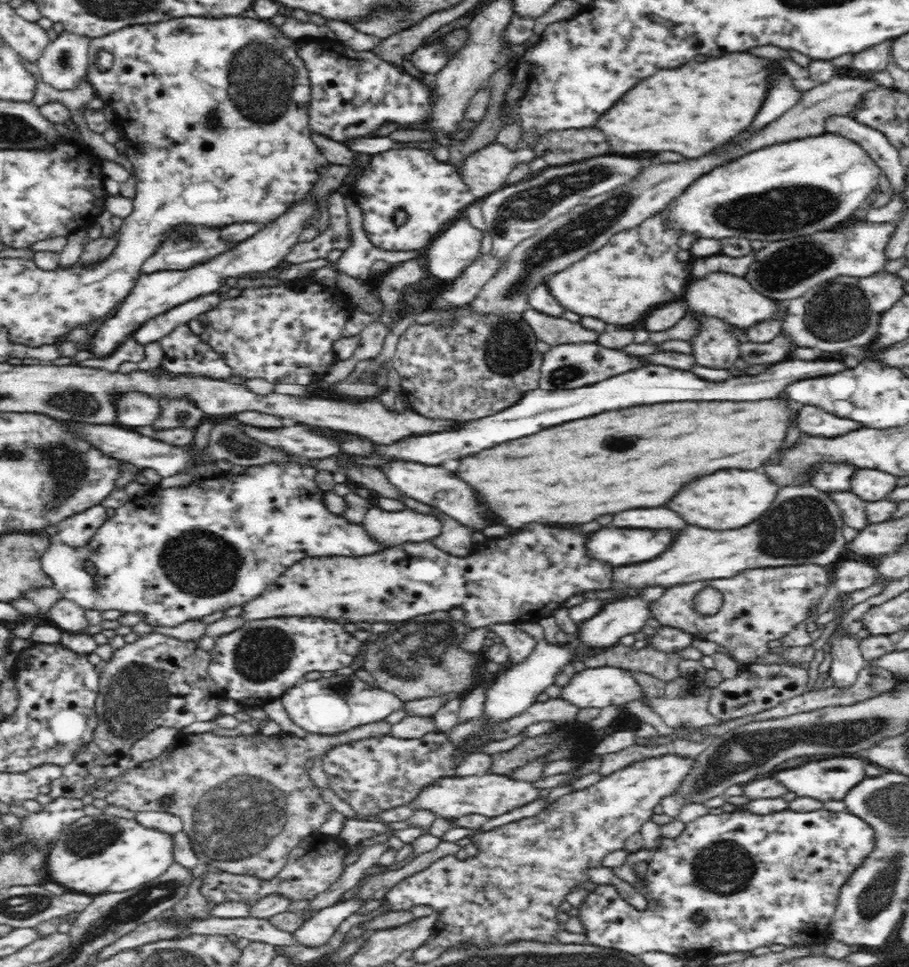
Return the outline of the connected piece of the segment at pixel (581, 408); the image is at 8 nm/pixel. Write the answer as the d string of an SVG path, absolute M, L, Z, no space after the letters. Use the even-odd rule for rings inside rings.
M786 360L778 362L772 368L768 368L760 376L742 376L736 380L728 380L724 384L704 384L704 380L698 380L688 370L676 370L676 368L664 368L664 366L644 366L630 372L624 372L620 376L612 376L608 380L602 380L594 386L586 388L574 388L574 390L560 390L560 392L546 392L546 390L532 390L522 396L514 406L503 408L492 416L456 423L450 430L441 430L431 433L409 434L404 440L398 440L394 444L376 444L374 450L368 455L342 454L338 458L340 466L346 468L382 468L396 460L404 462L416 462L423 465L438 466L446 460L466 458L470 454L478 454L480 450L492 448L496 444L502 444L506 440L514 440L520 436L530 436L546 426L564 424L570 420L586 418L600 414L604 410L616 410L624 406L638 406L638 404L656 404L656 402L680 402L680 400L762 400L762 398L776 398L782 388L786 388L790 382L812 378L812 376L828 376L846 370L848 366L844 360Z

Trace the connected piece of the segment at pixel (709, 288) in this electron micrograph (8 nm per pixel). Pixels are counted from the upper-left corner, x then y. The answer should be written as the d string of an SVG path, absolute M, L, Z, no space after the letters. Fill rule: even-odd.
M728 274L710 276L702 282L692 282L688 286L688 292L684 292L687 304L690 304L689 312L698 316L714 316L722 318L725 322L732 323L740 329L755 327L764 322L783 320L787 313L785 308L780 308L780 302L756 292L752 285L744 278Z

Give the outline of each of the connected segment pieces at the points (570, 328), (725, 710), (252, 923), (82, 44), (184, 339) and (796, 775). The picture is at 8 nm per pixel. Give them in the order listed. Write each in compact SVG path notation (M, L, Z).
M534 309L521 312L522 321L526 323L536 335L537 340L542 340L550 346L558 344L574 344L574 342L594 342L596 334L572 324L568 320L558 320L552 316L544 316Z
M754 664L740 669L735 678L723 680L716 688L711 688L712 700L708 711L725 721L766 712L781 702L792 700L804 693L804 686L810 680L807 666L788 664Z
M210 917L206 920L190 922L188 932L198 934L228 935L246 937L252 942L266 942L276 948L280 946L302 946L298 939L294 939L291 932L284 932L268 919L261 918L217 918Z
M66 31L54 38L36 62L40 80L56 90L72 90L89 76L93 38Z
M188 325L178 326L159 343L165 354L165 362L161 367L168 372L187 372L216 380L226 380L235 375L224 357L192 333Z
M828 758L828 760L816 760L810 764L800 765L800 768L784 769L784 772L772 773L774 779L782 781L796 796L809 796L821 802L843 801L846 794L856 788L866 776L866 764L860 758Z

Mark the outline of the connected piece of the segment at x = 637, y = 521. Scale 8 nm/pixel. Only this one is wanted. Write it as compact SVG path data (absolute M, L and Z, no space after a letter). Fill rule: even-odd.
M636 508L614 514L614 528L684 528L684 520L668 508Z

